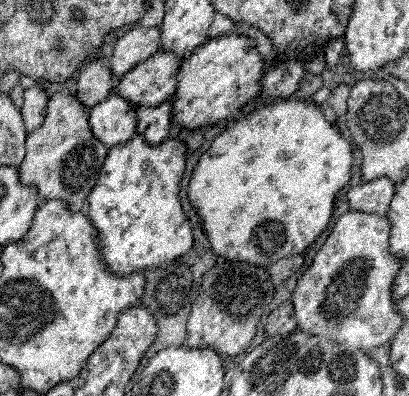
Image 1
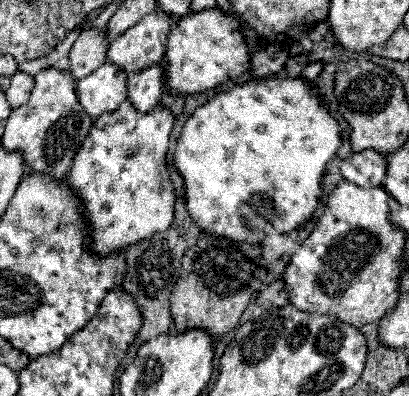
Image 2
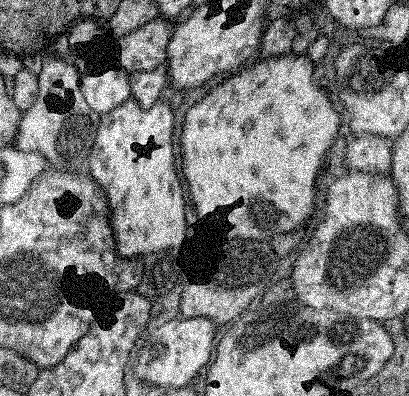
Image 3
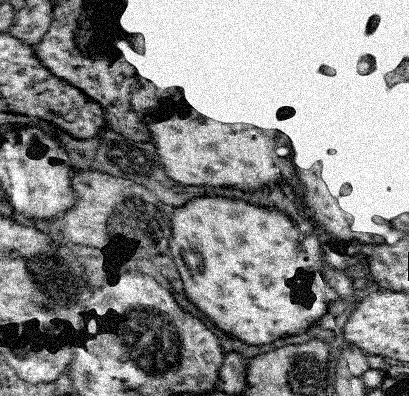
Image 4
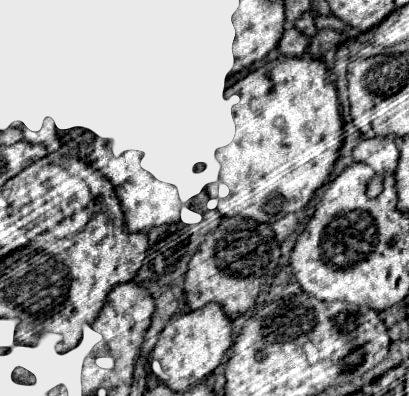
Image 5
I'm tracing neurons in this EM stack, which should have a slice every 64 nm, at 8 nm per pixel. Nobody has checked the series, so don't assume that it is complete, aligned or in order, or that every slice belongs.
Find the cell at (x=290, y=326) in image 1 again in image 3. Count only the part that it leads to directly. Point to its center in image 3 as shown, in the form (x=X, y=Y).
(x=280, y=293)

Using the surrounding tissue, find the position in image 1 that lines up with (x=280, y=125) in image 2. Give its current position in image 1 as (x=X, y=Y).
(x=302, y=149)

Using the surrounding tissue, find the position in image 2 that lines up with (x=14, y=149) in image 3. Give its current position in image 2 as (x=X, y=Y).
(x=2, y=142)

